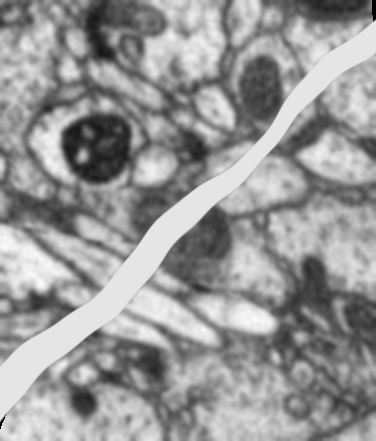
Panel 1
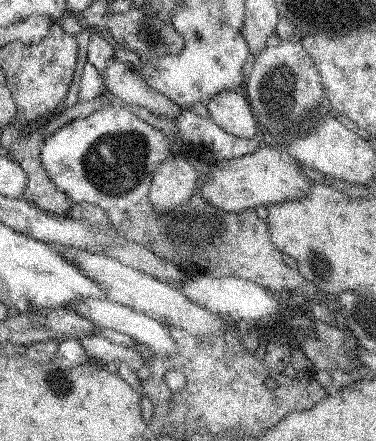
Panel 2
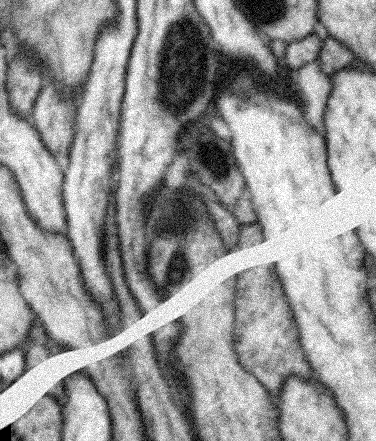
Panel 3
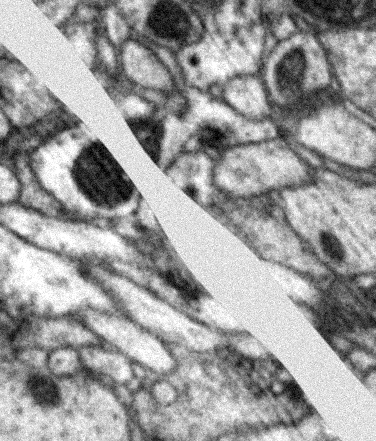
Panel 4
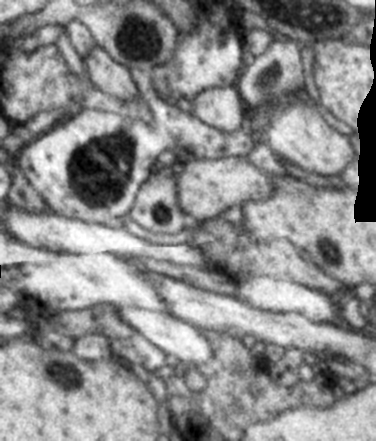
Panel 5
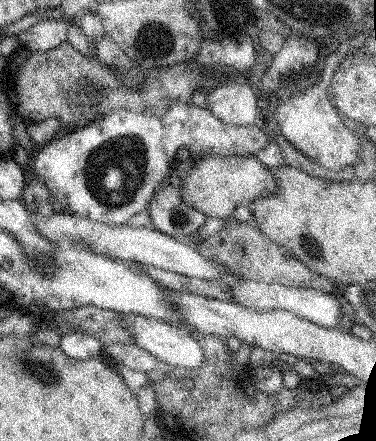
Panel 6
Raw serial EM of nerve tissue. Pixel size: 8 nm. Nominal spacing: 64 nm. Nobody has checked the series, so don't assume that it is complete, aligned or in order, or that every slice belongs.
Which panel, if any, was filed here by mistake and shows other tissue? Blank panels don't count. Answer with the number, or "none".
3

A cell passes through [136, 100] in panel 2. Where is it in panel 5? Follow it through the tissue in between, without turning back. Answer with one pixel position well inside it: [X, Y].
[115, 78]

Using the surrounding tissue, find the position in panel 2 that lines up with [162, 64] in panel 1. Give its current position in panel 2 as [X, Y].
[184, 80]

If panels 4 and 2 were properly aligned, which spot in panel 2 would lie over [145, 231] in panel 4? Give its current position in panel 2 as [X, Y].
[155, 222]

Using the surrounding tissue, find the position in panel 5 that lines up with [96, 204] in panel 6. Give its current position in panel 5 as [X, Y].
[82, 206]

